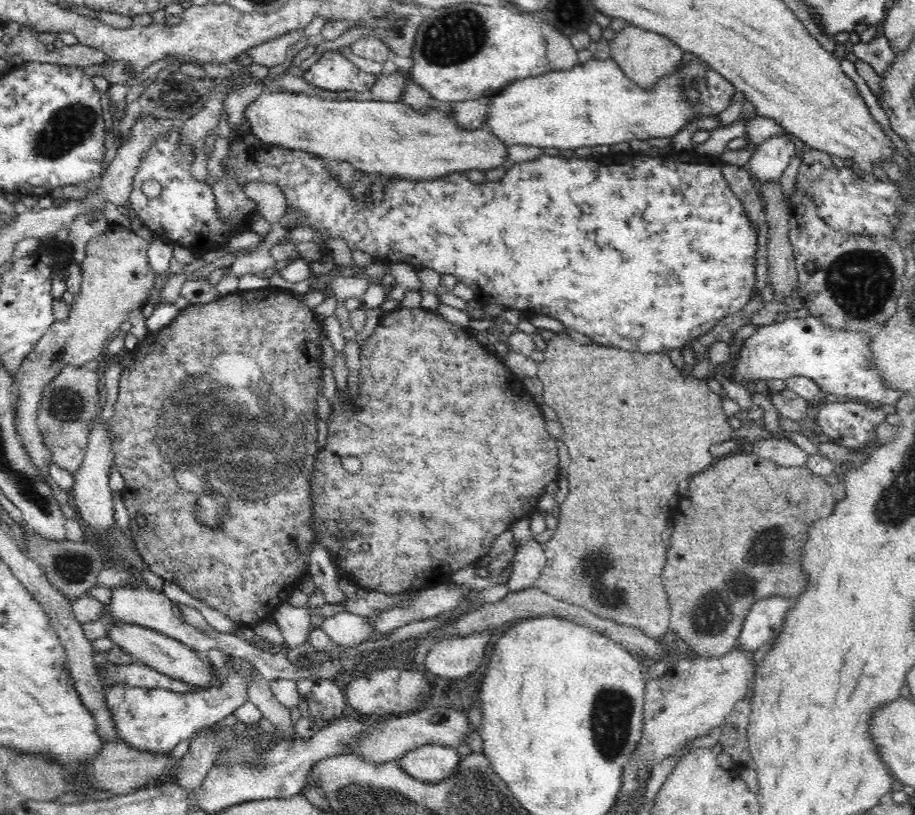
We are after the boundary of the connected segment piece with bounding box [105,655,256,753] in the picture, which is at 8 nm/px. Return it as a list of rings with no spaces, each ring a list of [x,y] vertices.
[[[230,656],[226,661],[229,666],[227,674],[224,676],[221,684],[216,687],[210,687],[202,694],[179,694],[172,690],[163,690],[162,688],[135,688],[128,684],[116,684],[116,686],[105,686],[107,707],[111,710],[112,720],[117,730],[117,735],[124,743],[130,745],[139,751],[148,751],[152,753],[168,753],[176,748],[178,742],[188,740],[200,730],[212,726],[219,720],[228,718],[237,708],[248,701],[248,675],[252,669],[256,669],[249,660],[238,659],[236,656]]]

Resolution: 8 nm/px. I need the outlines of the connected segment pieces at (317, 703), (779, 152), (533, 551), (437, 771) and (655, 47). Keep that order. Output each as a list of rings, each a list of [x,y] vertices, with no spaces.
[[[305,679],[297,683],[297,688],[314,718],[332,722],[346,714],[344,694],[339,685],[325,679]]]
[[[772,136],[764,144],[758,145],[755,151],[751,154],[750,160],[746,164],[746,169],[750,172],[750,176],[754,176],[759,181],[758,185],[769,183],[777,183],[780,181],[783,170],[790,164],[792,156],[796,154],[796,146],[794,145],[791,136]]]
[[[534,537],[521,547],[515,556],[512,574],[507,582],[510,591],[519,592],[535,587],[536,580],[547,564],[544,548]]]
[[[428,744],[410,750],[398,761],[400,768],[412,778],[436,784],[448,779],[461,758],[456,747]]]
[[[628,26],[614,35],[610,41],[611,58],[618,67],[637,86],[645,90],[652,90],[656,82],[664,76],[672,76],[682,64],[683,50],[667,36],[650,32],[637,26]]]

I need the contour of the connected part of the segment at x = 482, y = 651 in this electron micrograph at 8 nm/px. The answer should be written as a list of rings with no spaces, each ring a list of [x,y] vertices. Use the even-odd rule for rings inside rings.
[[[494,629],[452,637],[434,643],[425,657],[425,667],[432,674],[448,680],[465,678],[476,672],[486,656],[486,646]]]

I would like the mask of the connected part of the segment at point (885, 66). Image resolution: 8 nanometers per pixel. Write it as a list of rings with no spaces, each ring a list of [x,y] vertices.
[[[878,35],[867,43],[855,40],[855,44],[850,53],[852,59],[860,59],[868,63],[880,78],[888,72],[896,53],[892,51],[892,45],[886,35]]]

